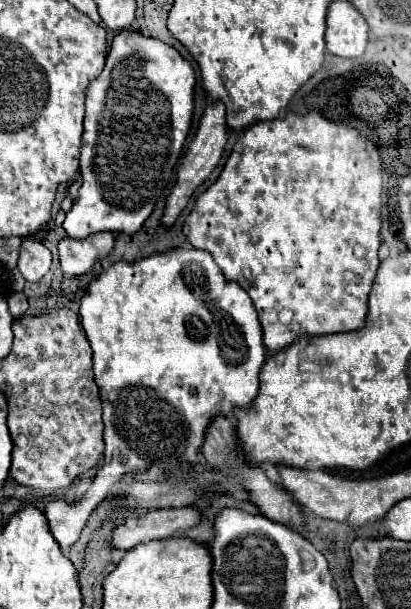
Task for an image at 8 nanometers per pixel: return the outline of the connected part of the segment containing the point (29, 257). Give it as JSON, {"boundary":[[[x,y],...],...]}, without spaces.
{"boundary":[[[27,236],[19,248],[17,268],[27,282],[39,282],[51,270],[51,252],[39,240]]]}

